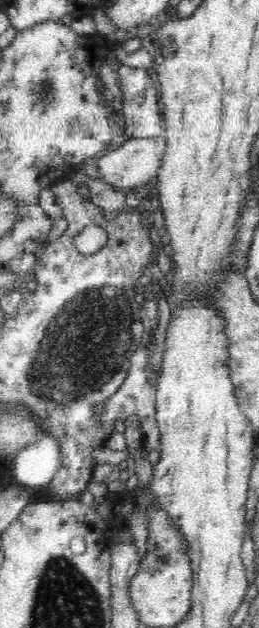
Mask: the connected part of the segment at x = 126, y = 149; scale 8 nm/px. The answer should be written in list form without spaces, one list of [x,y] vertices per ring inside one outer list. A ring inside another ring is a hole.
[[[164,132],[155,136],[132,137],[119,149],[111,151],[108,155],[103,155],[96,163],[99,179],[124,191],[147,185],[151,179],[157,177],[157,173],[163,166],[167,149],[166,135]]]

